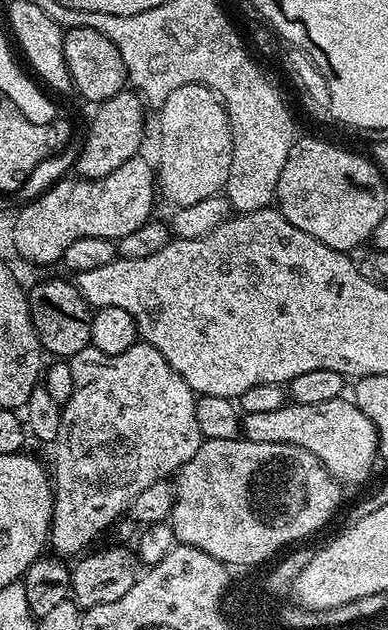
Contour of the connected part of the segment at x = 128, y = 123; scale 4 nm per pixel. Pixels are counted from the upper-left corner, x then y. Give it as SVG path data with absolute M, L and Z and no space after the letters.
M126 88L100 103L93 120L87 130L85 140L82 141L80 155L75 164L74 171L80 178L102 179L110 172L115 172L127 160L140 153L145 132L145 105L138 97L136 91Z

